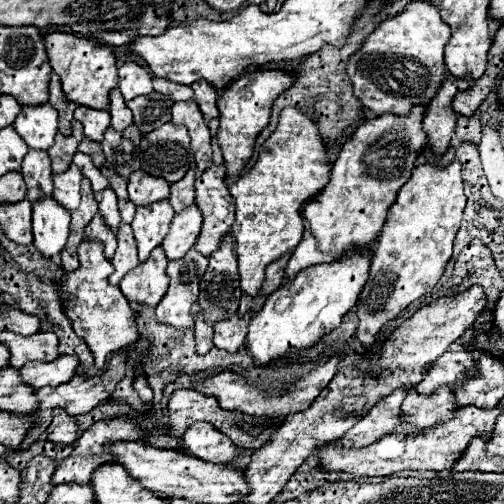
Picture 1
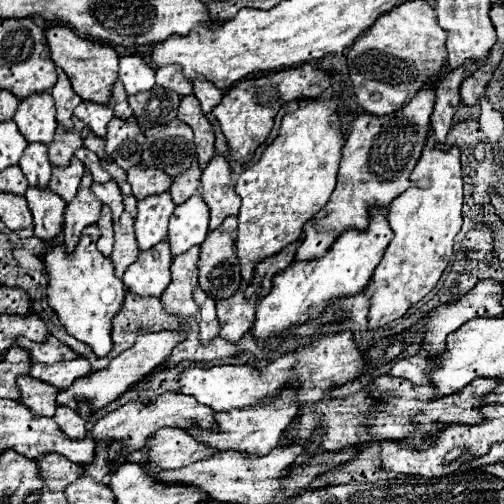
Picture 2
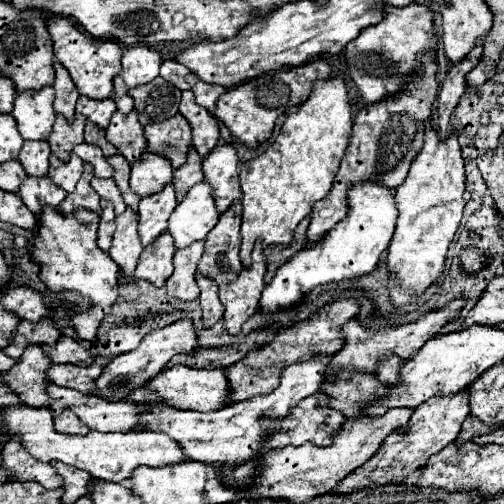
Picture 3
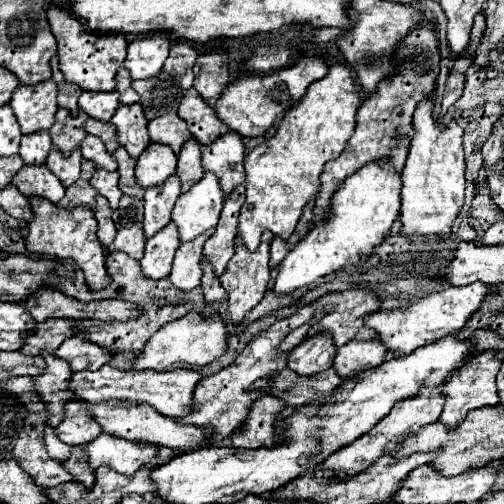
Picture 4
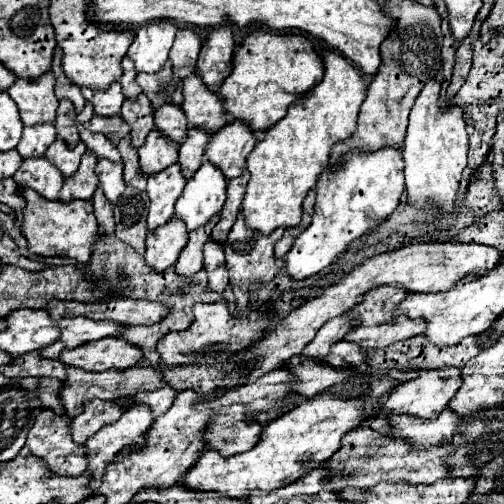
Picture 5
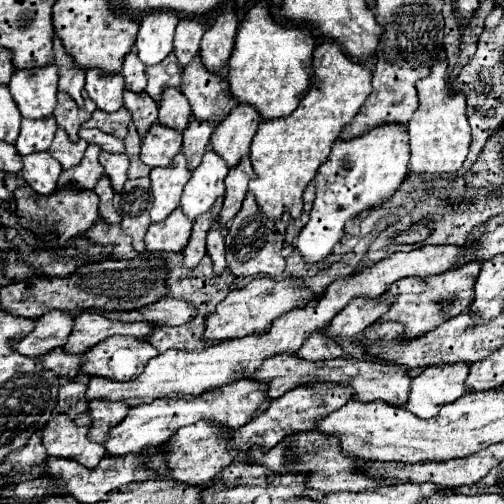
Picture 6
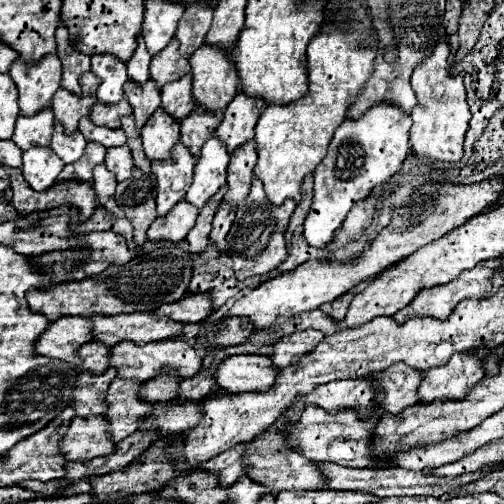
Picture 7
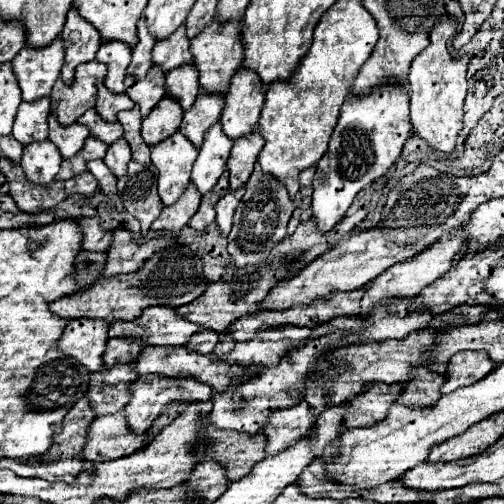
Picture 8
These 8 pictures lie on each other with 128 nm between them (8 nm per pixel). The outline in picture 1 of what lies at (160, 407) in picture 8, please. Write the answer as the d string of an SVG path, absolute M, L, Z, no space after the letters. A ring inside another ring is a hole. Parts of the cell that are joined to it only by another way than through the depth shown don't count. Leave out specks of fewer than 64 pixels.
M60 408L54 410L54 418L52 418L52 424L48 426L48 430L52 432L52 436L46 436L46 438L50 442L54 442L54 444L74 444L78 440L78 436L80 436L76 418L68 416Z

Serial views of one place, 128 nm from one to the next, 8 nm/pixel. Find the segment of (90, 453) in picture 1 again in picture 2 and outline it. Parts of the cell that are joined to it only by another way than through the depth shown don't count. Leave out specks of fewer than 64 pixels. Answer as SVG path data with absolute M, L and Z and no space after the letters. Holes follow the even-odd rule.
M166 392L162 396L158 396L154 402L150 404L140 404L140 402L128 402L124 406L120 406L118 410L106 414L104 418L100 418L94 428L92 434L96 438L96 458L90 466L84 466L84 476L92 476L94 480L102 480L104 476L114 472L114 464L108 460L108 444L112 440L124 444L124 452L134 452L144 448L144 444L148 442L148 438L164 426L176 426L176 428L190 428L192 420L198 420L200 428L216 428L214 422L214 410L204 408L204 404L198 404L196 400L192 400L192 396L184 396L178 392Z

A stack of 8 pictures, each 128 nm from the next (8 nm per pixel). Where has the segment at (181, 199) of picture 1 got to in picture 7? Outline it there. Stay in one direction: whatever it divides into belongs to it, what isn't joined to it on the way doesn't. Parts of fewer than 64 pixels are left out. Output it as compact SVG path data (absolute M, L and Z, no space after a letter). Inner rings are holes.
M196 108L180 122L180 142L192 152L194 158L200 156L200 150L210 134L216 132L216 126L222 122L222 112L208 112L206 108Z

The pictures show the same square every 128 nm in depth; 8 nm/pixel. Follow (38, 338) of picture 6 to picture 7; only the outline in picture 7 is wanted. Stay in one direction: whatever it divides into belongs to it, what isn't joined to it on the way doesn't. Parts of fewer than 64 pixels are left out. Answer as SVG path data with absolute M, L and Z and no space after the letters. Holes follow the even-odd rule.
M62 316L52 322L48 332L44 332L44 336L36 342L36 352L80 366L82 360L78 358L78 350L94 340L92 330L94 326L90 318Z

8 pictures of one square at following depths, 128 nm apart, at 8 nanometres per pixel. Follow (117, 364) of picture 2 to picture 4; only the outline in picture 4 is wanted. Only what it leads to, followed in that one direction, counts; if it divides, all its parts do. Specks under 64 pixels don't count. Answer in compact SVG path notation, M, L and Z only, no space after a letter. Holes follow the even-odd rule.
M190 310L184 318L168 322L162 326L144 346L144 352L134 360L136 370L168 370L176 362L206 366L218 360L228 348L228 328L222 318L214 312L212 316L202 316L196 310Z

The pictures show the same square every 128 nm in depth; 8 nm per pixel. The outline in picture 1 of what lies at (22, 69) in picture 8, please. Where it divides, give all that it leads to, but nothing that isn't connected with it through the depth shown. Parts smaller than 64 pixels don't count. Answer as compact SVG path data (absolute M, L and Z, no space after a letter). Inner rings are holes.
M48 102L40 106L22 106L14 128L32 150L48 150L58 132L58 112Z

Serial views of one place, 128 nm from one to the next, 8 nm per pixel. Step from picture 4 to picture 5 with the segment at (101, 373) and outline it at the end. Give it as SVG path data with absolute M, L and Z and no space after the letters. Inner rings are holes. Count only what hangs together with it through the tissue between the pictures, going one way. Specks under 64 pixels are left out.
M160 388L156 392L140 392L140 396L136 396L134 400L118 400L118 404L128 408L132 404L144 402L144 404L148 404L152 408L152 414L158 418L164 412L168 412L168 408L172 406L172 400L176 398L176 394L178 392L172 392L172 388Z

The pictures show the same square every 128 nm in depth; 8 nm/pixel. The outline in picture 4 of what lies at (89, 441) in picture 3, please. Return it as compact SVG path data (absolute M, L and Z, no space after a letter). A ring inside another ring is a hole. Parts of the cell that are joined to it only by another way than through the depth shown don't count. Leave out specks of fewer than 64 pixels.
M46 426L46 434L44 434L44 440L46 440L46 448L48 448L48 454L50 454L52 458L60 460L60 462L64 462L64 460L70 456L72 448L74 448L74 446L68 446L68 444L60 442L52 426ZM104 432L90 444L84 444L82 448L86 450L92 468L106 464L126 476L134 474L142 464L156 458L156 448L152 444L140 446L136 442L112 434L104 434Z

